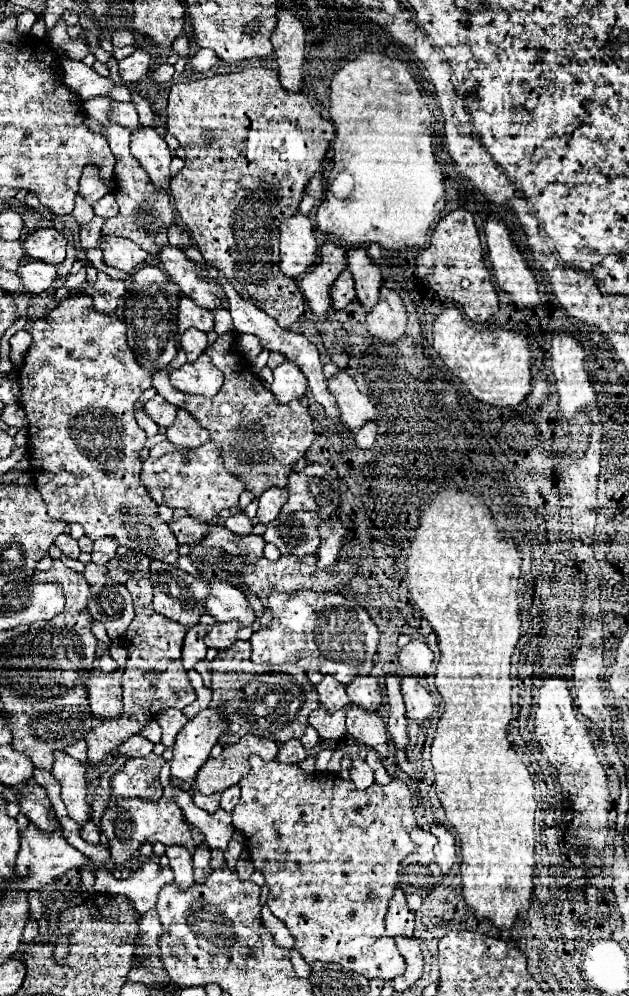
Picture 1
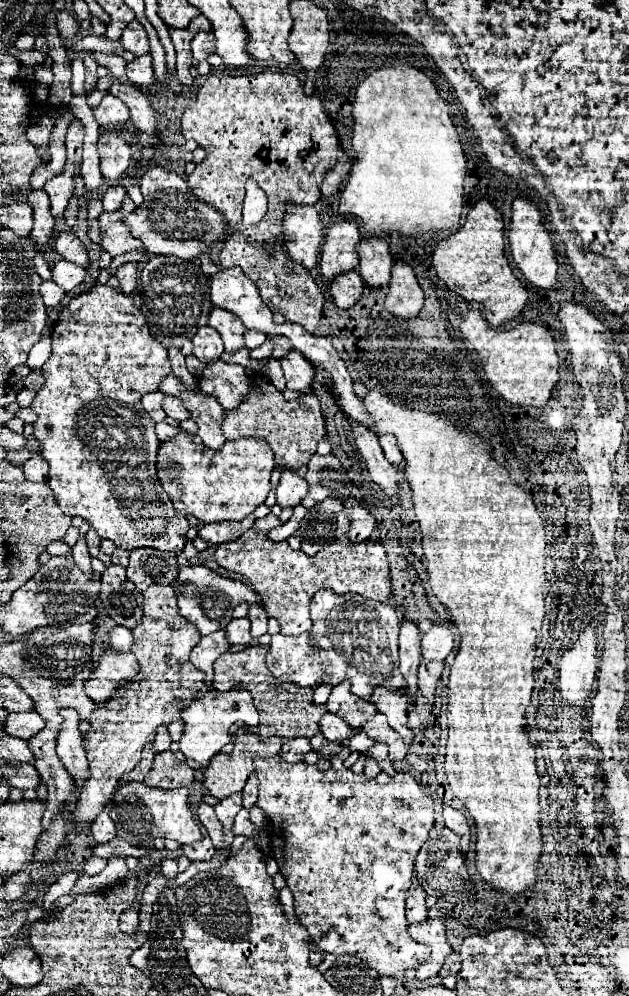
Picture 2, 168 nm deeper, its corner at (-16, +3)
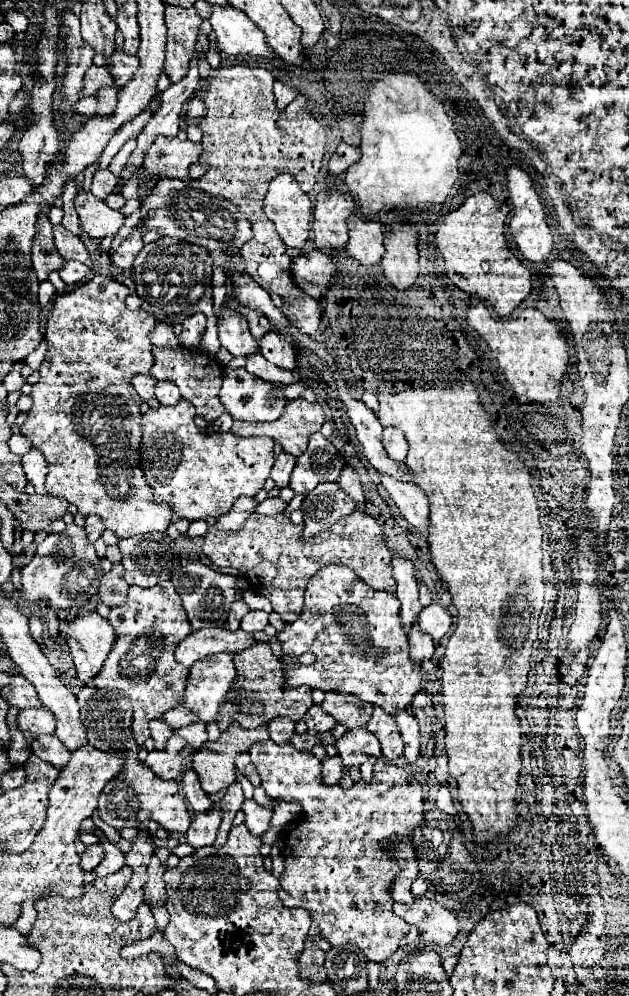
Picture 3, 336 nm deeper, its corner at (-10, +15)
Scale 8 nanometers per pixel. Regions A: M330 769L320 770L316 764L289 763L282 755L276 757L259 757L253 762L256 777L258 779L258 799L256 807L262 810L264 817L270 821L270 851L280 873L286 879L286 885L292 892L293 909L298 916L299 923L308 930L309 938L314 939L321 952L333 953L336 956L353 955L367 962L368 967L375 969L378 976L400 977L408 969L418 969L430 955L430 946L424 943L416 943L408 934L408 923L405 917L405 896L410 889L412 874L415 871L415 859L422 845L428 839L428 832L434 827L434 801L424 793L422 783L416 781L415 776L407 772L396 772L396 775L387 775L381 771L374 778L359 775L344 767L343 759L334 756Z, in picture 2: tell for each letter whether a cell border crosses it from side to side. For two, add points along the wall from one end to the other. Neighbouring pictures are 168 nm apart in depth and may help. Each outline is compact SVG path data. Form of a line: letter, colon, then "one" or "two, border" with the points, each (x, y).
A: one

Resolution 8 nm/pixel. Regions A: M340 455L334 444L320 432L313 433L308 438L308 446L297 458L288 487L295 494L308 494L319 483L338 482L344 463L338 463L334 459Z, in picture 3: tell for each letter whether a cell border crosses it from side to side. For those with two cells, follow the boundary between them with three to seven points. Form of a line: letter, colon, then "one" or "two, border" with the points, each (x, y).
A: one

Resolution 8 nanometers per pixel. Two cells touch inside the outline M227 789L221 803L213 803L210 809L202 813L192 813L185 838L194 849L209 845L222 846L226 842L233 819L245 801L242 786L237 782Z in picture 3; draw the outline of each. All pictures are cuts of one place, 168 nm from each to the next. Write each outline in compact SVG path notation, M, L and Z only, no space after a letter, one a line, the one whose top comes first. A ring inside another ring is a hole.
M237 782L228 786L228 791L225 797L221 800L222 807L222 824L220 824L214 846L222 846L228 838L230 828L233 827L233 819L236 813L240 812L242 804L244 804L245 797L243 795L242 786Z
M213 803L202 813L192 813L191 823L186 830L186 842L194 849L213 845L222 824L221 803Z

